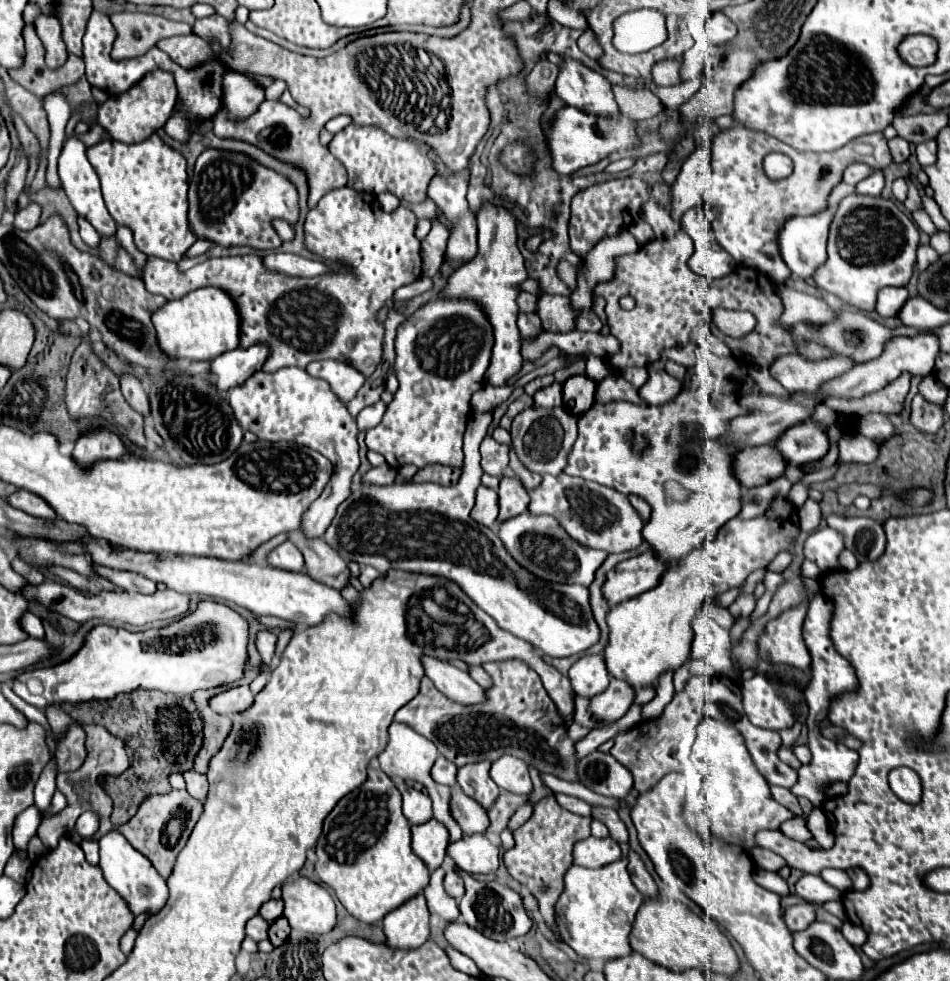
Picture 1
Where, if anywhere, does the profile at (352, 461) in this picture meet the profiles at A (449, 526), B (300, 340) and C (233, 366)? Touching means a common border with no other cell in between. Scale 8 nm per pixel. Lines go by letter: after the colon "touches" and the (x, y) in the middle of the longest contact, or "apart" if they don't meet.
A: touches (336, 511)
B: touches (284, 367)
C: touches (245, 380)

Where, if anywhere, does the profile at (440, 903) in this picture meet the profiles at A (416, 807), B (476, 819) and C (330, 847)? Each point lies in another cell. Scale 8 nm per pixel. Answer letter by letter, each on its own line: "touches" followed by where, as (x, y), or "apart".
A: apart
B: apart
C: touches (428, 882)

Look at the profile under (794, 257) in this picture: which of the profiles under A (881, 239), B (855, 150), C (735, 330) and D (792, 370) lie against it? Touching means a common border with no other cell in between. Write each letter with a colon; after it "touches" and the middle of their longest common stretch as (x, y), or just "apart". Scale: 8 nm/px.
A: touches (826, 246)
B: touches (778, 233)
C: apart
D: apart

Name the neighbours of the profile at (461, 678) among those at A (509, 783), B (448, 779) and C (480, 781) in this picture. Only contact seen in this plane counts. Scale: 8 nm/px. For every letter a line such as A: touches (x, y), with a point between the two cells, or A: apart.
A: apart
B: apart
C: touches (450, 699)

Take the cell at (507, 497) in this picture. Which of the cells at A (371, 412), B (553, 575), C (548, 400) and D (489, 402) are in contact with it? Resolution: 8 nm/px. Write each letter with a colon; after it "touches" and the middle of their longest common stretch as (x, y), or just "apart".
A: apart
B: touches (513, 516)
C: apart
D: apart

